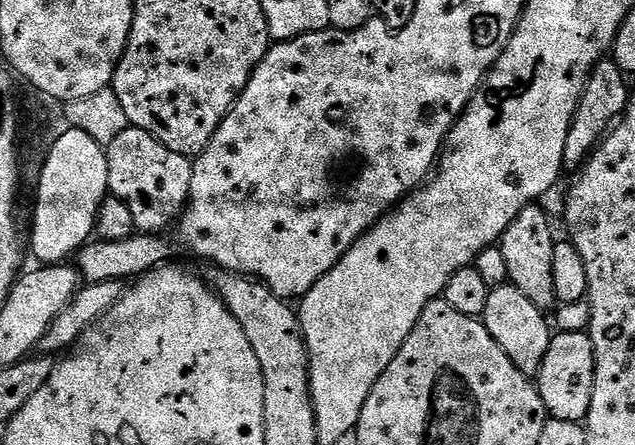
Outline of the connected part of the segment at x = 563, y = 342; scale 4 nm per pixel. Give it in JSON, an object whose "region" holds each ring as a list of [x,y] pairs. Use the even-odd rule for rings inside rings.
{"region":[[[583,330],[575,333],[556,331],[551,337],[549,350],[545,350],[545,358],[533,380],[539,390],[544,412],[552,420],[564,420],[574,424],[586,421],[594,381],[595,355],[591,337]]]}

